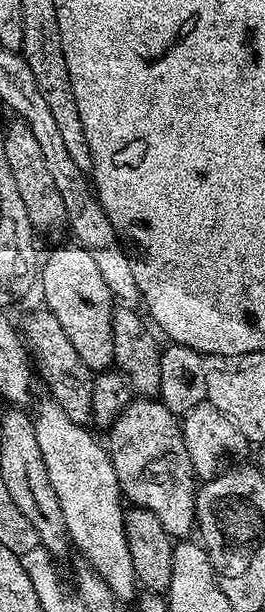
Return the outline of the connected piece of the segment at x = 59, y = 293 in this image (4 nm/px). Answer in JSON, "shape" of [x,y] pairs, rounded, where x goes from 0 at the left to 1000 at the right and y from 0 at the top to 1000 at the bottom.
{"shape":[[[260,399],[204,404],[170,422],[162,417],[143,441],[143,474],[166,479],[162,498],[215,520],[219,529],[234,529],[264,562],[279,562],[294,582],[309,582],[309,595],[351,608],[411,603],[430,593],[430,489],[340,412]]]}

